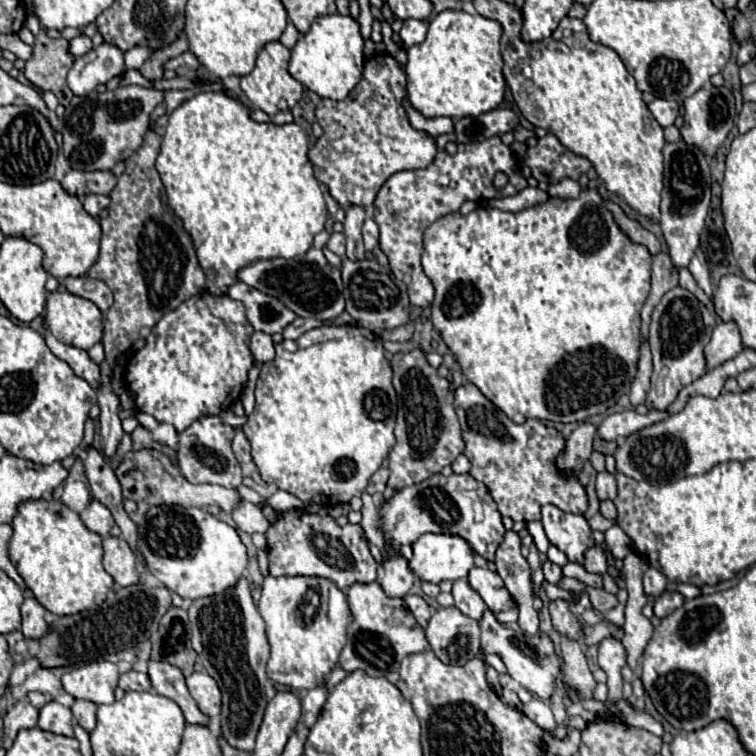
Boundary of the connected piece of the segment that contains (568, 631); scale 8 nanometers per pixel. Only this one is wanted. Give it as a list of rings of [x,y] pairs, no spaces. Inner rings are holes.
[[[556,600],[550,604],[550,614],[552,614],[552,624],[560,634],[566,634],[572,640],[580,640],[582,636],[576,636],[576,616],[570,612],[568,602]]]

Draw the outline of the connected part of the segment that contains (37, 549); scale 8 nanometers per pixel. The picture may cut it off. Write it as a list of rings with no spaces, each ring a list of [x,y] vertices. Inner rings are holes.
[[[60,500],[22,502],[12,528],[10,562],[48,612],[56,616],[78,614],[106,600],[114,578],[102,566],[102,538],[90,532],[66,504]]]

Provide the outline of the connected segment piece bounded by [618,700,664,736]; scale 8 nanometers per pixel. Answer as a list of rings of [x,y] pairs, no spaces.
[[[624,700],[618,702],[618,708],[622,710],[624,720],[626,720],[628,724],[632,724],[632,726],[642,726],[644,730],[648,730],[648,732],[652,732],[652,734],[656,734],[656,736],[662,736],[662,734],[664,734],[662,724],[660,724],[658,720],[654,720],[648,712],[636,712],[636,710],[630,708]]]

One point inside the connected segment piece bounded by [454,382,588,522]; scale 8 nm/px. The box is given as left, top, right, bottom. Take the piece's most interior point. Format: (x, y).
(517, 462)

